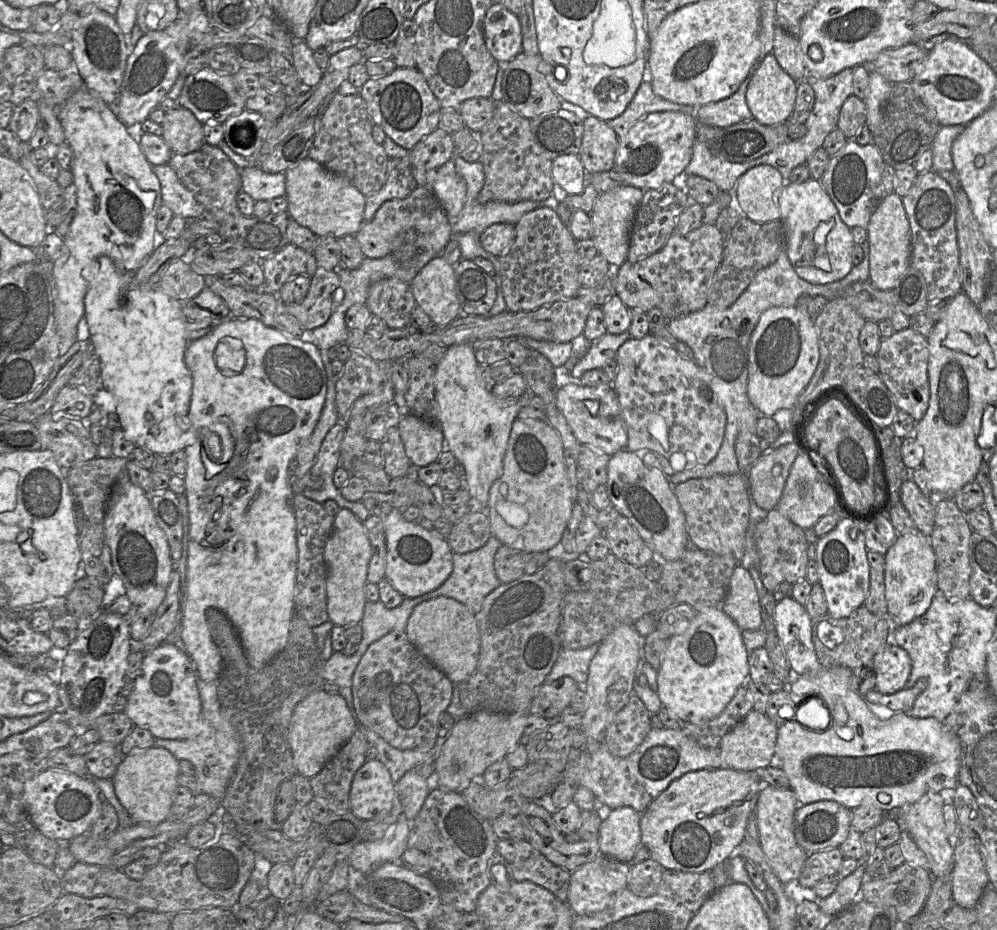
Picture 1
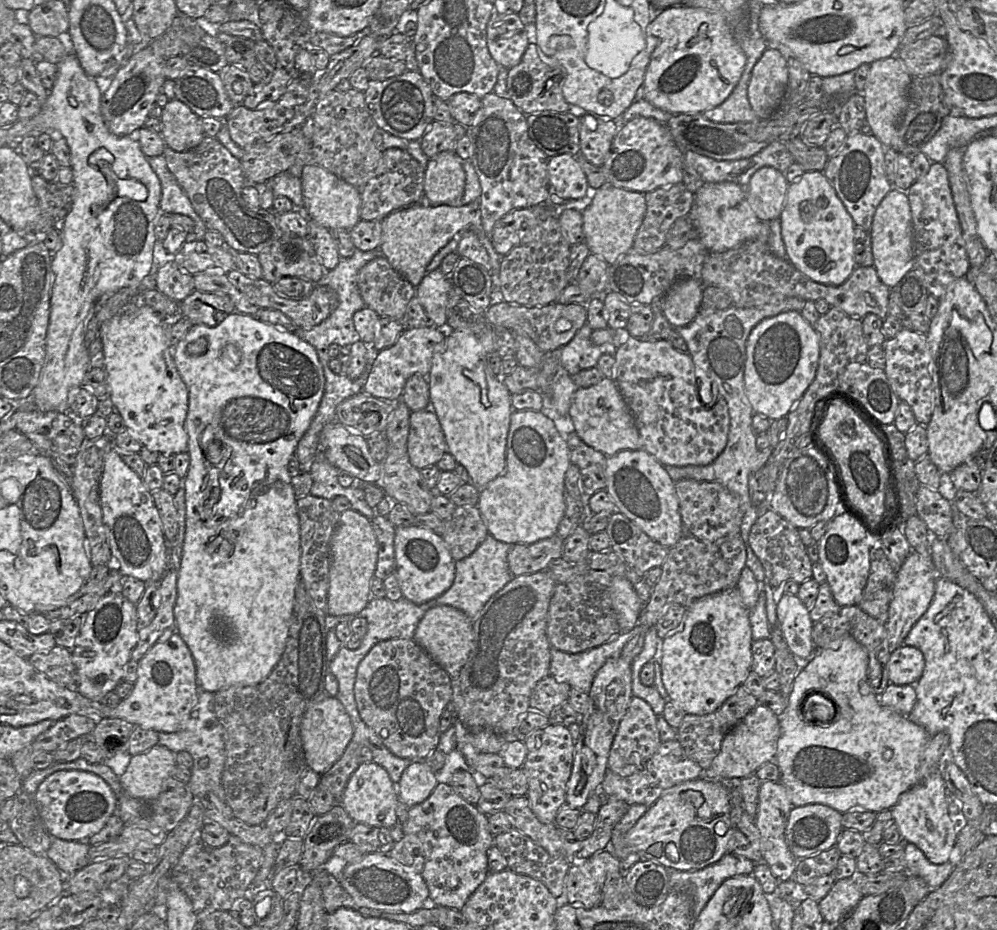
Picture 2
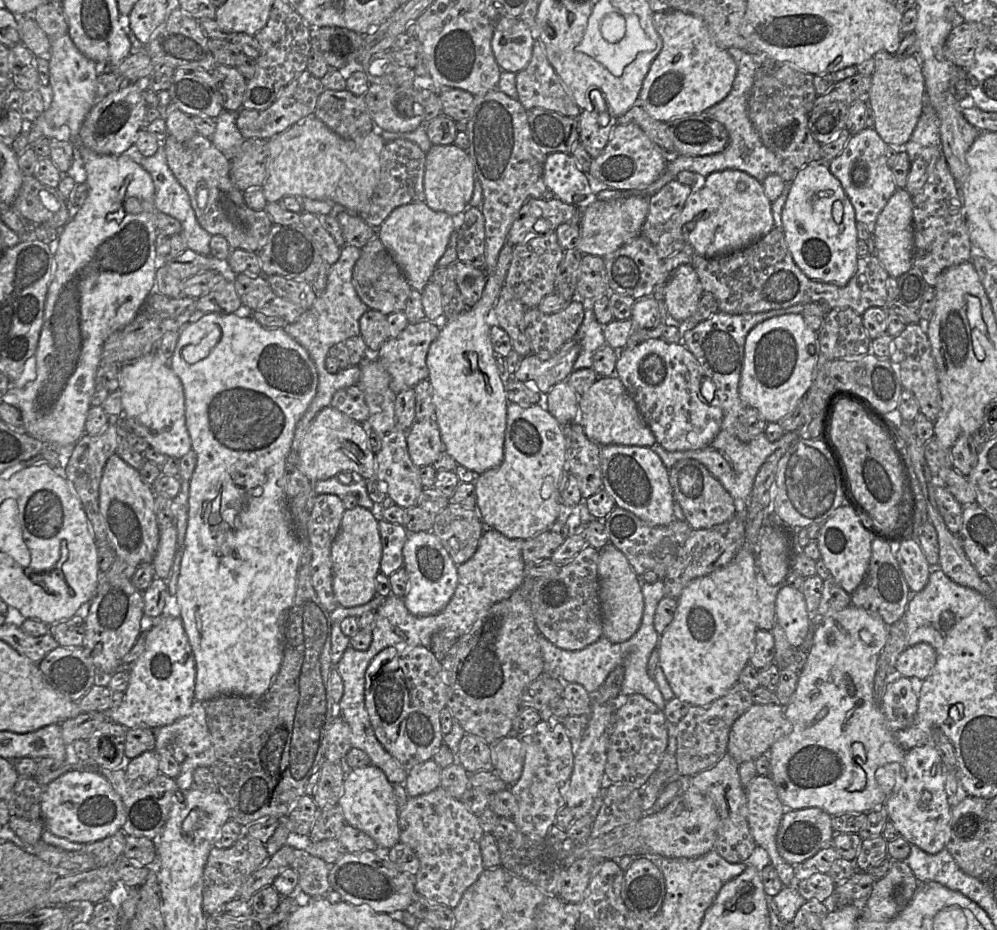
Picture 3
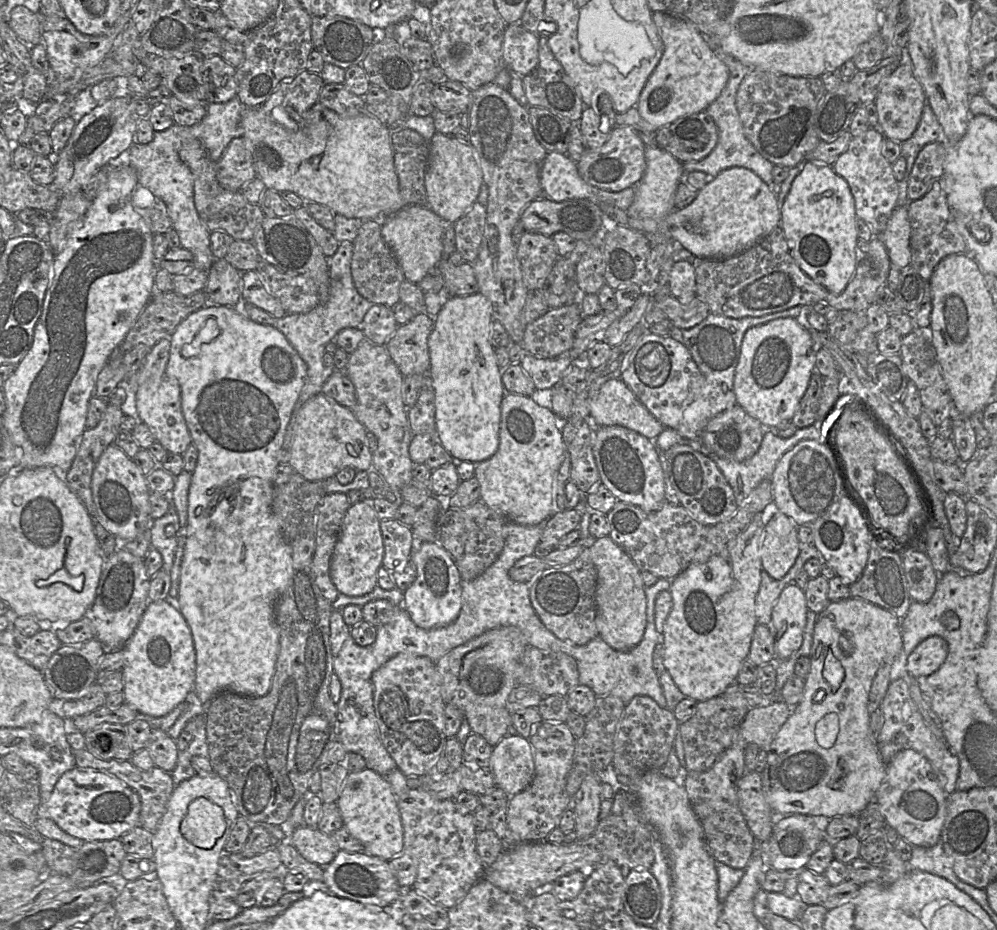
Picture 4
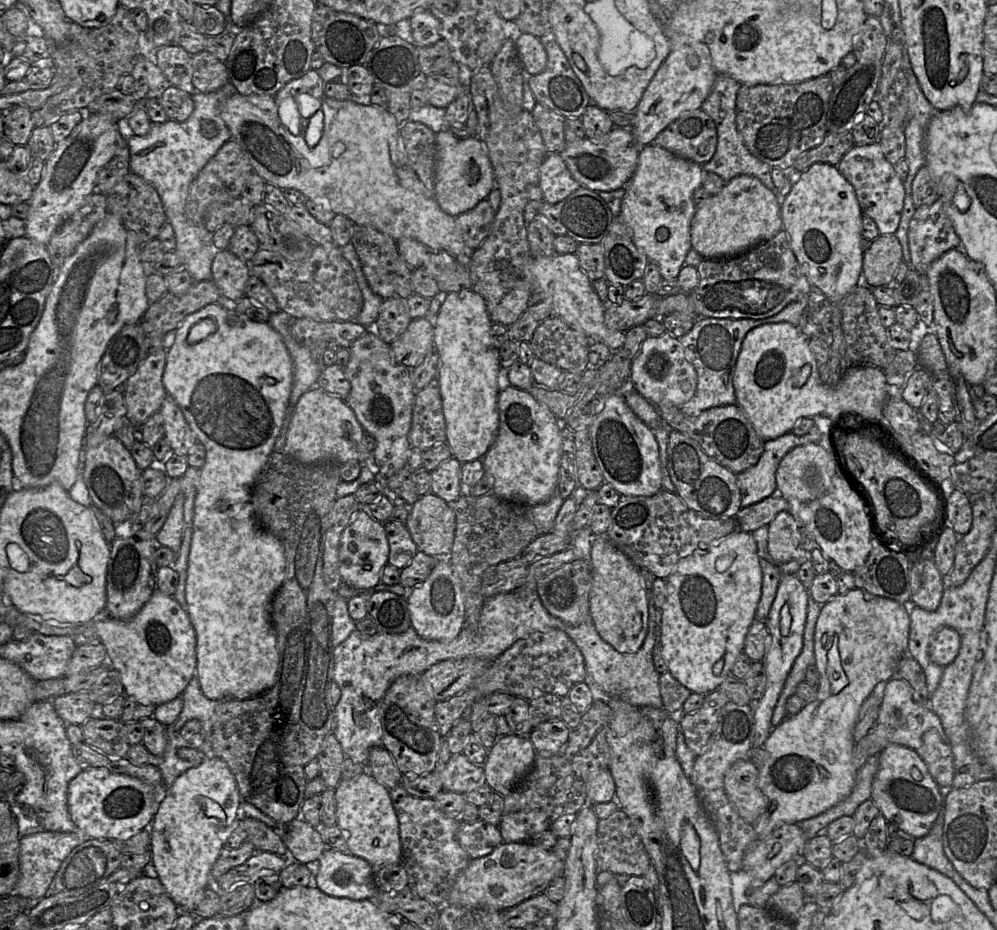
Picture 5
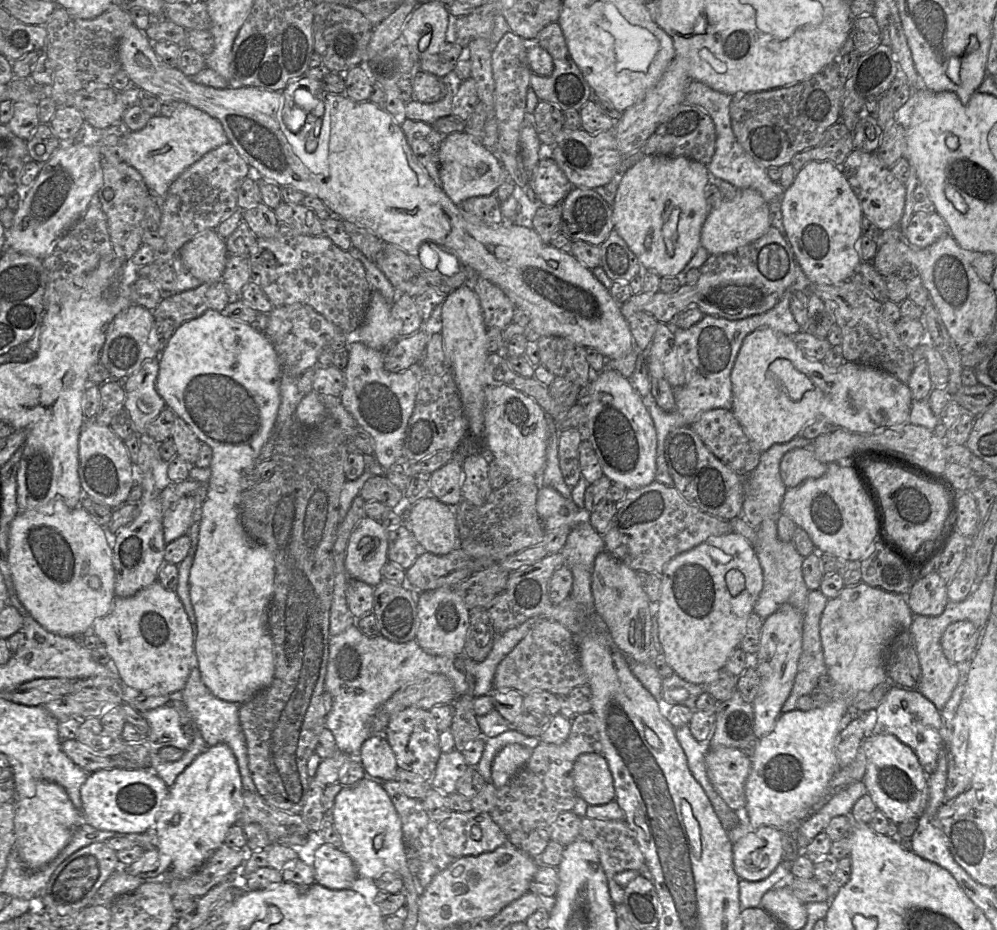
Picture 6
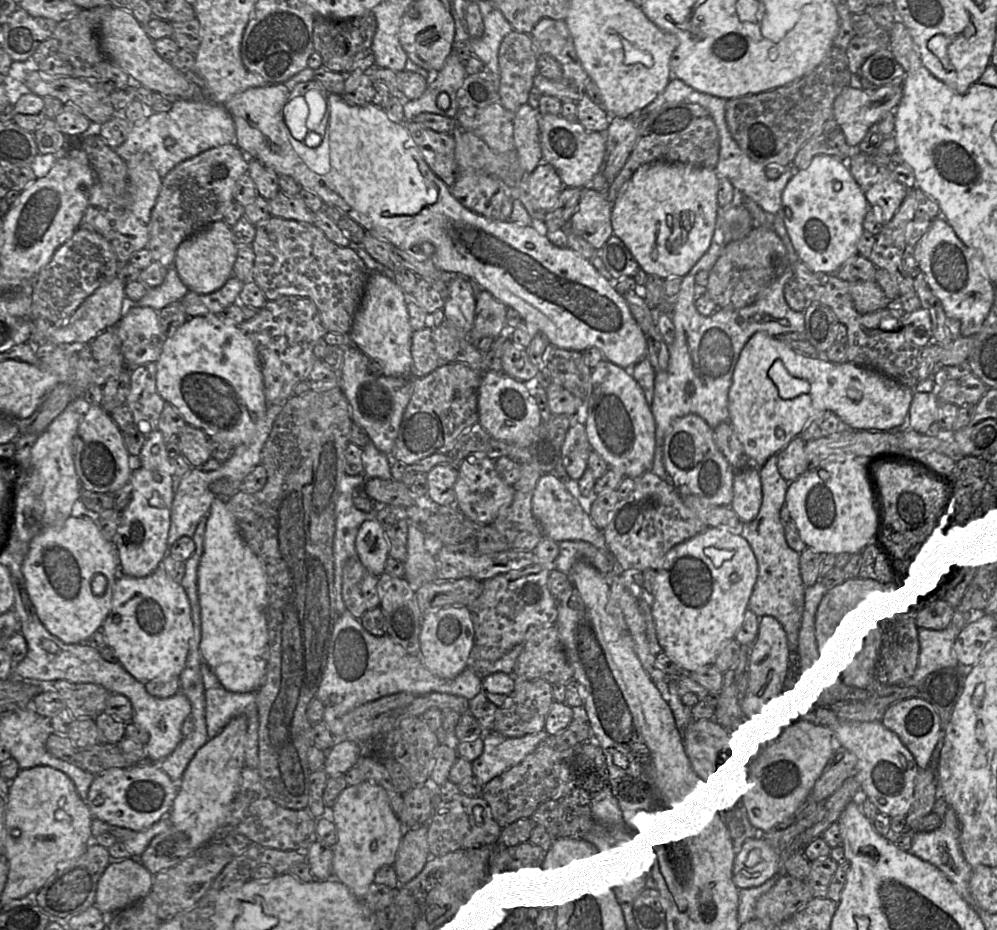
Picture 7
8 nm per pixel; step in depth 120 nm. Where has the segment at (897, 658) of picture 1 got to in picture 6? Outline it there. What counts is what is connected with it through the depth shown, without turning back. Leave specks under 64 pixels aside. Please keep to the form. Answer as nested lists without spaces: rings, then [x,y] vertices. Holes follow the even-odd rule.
[[[970,621],[951,623],[941,638],[941,648],[947,660],[953,664],[972,661],[979,647],[980,630]]]

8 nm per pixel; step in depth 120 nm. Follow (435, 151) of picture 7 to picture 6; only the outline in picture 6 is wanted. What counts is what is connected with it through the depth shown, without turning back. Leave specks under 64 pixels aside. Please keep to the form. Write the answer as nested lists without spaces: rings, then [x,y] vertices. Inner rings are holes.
[[[408,118],[400,126],[418,162],[434,183],[442,187],[439,175],[439,149],[446,135],[442,135],[427,123]]]

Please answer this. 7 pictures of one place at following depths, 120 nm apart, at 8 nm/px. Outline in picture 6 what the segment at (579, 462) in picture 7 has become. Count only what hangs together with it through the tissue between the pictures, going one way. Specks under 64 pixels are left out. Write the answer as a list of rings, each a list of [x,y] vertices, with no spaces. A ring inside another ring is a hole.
[[[569,428],[559,432],[558,459],[566,485],[573,489],[581,478],[579,466],[579,445],[581,434],[577,428]]]

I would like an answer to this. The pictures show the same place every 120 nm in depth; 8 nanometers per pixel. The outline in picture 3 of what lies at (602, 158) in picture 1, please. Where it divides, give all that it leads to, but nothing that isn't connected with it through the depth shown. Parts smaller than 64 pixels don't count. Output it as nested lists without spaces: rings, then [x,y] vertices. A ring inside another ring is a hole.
[[[582,111],[579,116],[580,142],[586,151],[594,159],[598,157],[606,147],[613,129],[618,125],[617,117],[610,116],[607,125],[599,123],[601,113]]]

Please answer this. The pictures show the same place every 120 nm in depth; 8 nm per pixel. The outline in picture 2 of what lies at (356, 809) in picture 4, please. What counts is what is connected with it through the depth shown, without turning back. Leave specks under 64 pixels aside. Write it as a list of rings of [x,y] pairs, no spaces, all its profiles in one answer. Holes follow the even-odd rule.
[[[375,762],[361,763],[353,772],[345,787],[340,804],[355,823],[390,829],[398,828],[397,784],[392,782],[388,772]]]

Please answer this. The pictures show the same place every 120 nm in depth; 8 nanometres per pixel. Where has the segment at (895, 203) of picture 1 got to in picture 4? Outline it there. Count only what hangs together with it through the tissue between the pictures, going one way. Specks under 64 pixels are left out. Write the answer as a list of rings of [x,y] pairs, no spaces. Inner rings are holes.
[[[897,206],[889,218],[881,237],[878,237],[885,244],[893,267],[903,269],[911,264],[910,235],[911,227],[908,215],[908,206]]]

